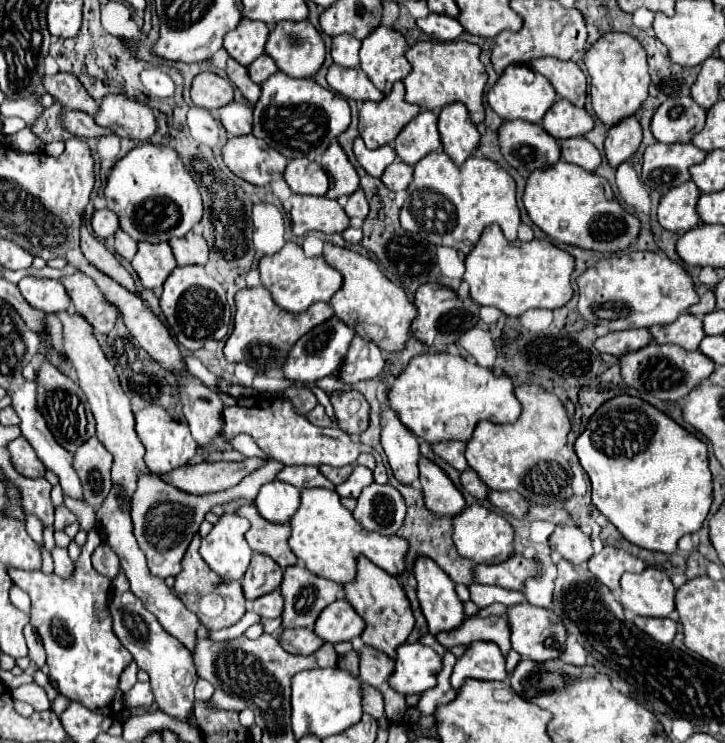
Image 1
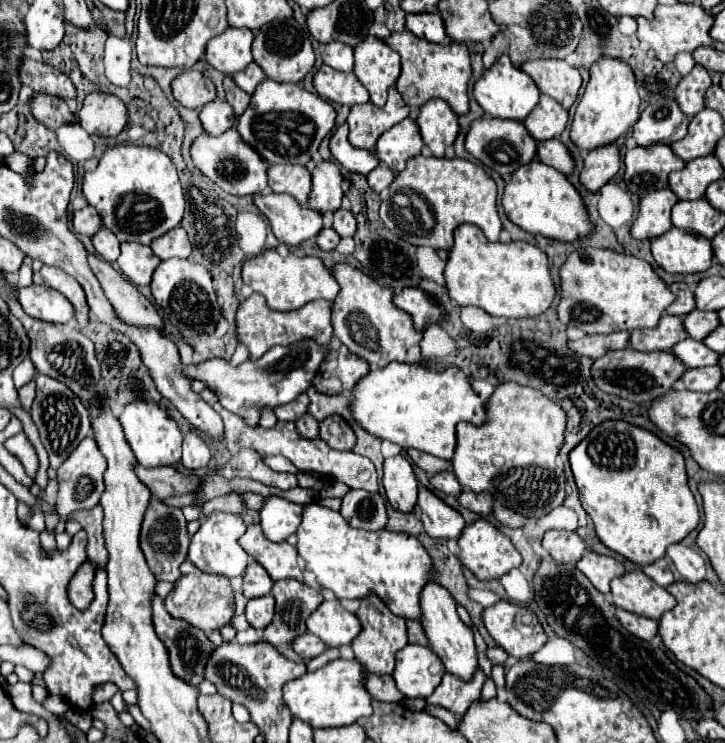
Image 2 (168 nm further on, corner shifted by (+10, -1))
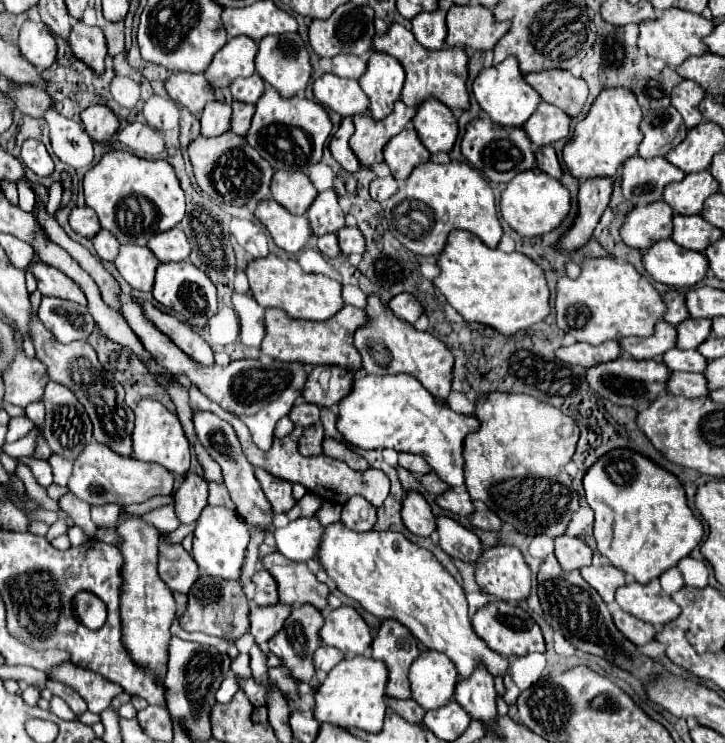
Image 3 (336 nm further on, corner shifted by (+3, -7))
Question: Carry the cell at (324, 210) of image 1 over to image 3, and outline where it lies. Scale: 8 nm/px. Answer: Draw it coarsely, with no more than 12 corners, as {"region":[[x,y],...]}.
{"region":[[272,199],[254,215],[274,243],[298,253],[312,235],[306,217]]}

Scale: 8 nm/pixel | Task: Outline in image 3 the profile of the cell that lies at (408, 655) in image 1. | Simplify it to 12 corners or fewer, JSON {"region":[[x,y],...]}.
{"region":[[422,651],[410,667],[412,697],[424,709],[452,701],[454,663]]}

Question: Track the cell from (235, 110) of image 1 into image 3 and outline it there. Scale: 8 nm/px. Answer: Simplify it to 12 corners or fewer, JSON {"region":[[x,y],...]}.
{"region":[[208,103],[200,115],[202,135],[216,137],[230,129],[232,107]]}

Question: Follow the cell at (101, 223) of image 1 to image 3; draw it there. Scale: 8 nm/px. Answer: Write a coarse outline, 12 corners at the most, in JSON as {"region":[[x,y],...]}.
{"region":[[74,207],[70,227],[88,239],[100,231],[90,207]]}

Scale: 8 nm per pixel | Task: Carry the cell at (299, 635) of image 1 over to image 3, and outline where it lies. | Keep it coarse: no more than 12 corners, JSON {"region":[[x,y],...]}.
{"region":[[320,645],[314,667],[328,673],[344,659],[340,649]]}

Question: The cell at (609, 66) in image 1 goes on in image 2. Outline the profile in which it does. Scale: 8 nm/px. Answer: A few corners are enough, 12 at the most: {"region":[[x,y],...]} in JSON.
{"region":[[617,57],[589,67],[571,139],[591,151],[639,119],[631,67]]}

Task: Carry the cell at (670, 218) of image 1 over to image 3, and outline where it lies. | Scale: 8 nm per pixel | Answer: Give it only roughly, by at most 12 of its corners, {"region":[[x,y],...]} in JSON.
{"region":[[664,201],[634,207],[622,223],[628,247],[646,251],[672,235]]}

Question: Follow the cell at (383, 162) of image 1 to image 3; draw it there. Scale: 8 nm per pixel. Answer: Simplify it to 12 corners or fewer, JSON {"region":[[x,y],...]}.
{"region":[[344,117],[330,141],[332,157],[350,173],[360,161],[348,147],[354,133],[352,117]]}

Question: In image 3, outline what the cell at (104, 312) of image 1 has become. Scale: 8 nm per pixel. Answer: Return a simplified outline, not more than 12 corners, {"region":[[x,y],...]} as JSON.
{"region":[[42,261],[30,265],[42,295],[86,305],[82,289]]}

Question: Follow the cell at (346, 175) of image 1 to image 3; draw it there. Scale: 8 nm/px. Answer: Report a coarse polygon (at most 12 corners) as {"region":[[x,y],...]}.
{"region":[[332,189],[306,211],[312,235],[338,233],[344,211]]}

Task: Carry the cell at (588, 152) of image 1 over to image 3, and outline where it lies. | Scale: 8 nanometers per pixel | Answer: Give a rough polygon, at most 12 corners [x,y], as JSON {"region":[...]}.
{"region":[[552,145],[536,149],[536,165],[554,179],[562,177]]}

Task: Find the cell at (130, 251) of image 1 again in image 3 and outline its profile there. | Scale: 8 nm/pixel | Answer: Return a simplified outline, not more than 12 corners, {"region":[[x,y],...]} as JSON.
{"region":[[102,229],[94,235],[94,249],[104,261],[116,259],[120,243]]}

